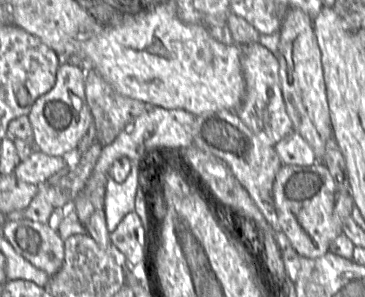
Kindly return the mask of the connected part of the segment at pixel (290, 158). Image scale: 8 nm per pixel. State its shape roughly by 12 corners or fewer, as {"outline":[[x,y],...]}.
{"outline":[[295,130],[274,146],[284,165],[311,166],[313,148]]}

